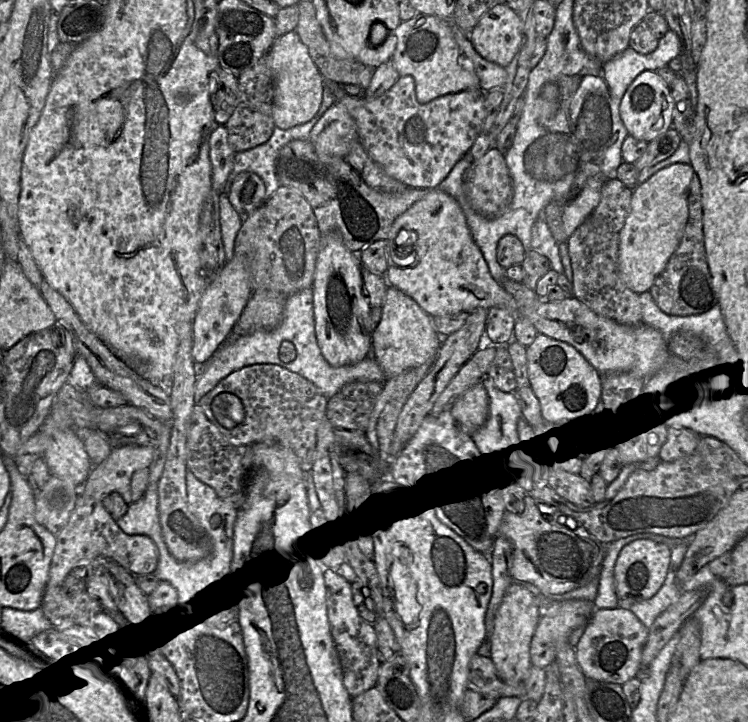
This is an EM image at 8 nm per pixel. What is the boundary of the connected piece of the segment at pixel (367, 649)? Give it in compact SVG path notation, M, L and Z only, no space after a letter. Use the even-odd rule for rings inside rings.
M323 571L326 586L327 616L331 635L343 671L343 684L352 698L376 686L381 662L378 658L374 625L365 621L353 601L351 583L336 571Z

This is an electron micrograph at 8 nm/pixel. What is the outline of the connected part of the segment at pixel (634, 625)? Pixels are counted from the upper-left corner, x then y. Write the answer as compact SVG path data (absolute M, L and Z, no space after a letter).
M627 607L596 609L575 646L577 663L584 676L620 685L636 677L649 630Z

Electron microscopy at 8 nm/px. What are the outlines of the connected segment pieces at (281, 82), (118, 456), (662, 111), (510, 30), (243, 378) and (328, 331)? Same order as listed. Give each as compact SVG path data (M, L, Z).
M295 31L278 36L268 53L273 80L273 121L277 128L290 129L310 121L318 112L324 89L324 78L313 63L307 47Z
M124 446L113 449L110 456L100 465L94 466L90 472L87 481L78 490L76 506L83 506L86 503L102 501L102 499L116 492L122 496L127 504L132 504L131 496L131 478L132 475L142 469L148 469L155 451L153 446Z
M643 71L629 85L620 103L620 117L632 137L651 142L673 126L674 100L671 89L656 71Z
M495 4L479 19L469 38L482 58L506 68L521 44L522 22L517 12Z
M255 364L221 380L197 405L230 444L286 446L298 456L306 474L312 472L317 431L327 416L327 401L322 391L300 374L276 364Z
M335 232L321 234L312 284L315 332L326 361L335 367L373 357L369 332L371 306L361 276L359 255L350 251Z

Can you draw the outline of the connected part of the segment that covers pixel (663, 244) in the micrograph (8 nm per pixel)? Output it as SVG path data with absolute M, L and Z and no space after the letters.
M691 164L667 166L632 193L630 210L619 234L618 265L623 283L637 294L649 292L677 249L688 221L688 193L695 171Z

